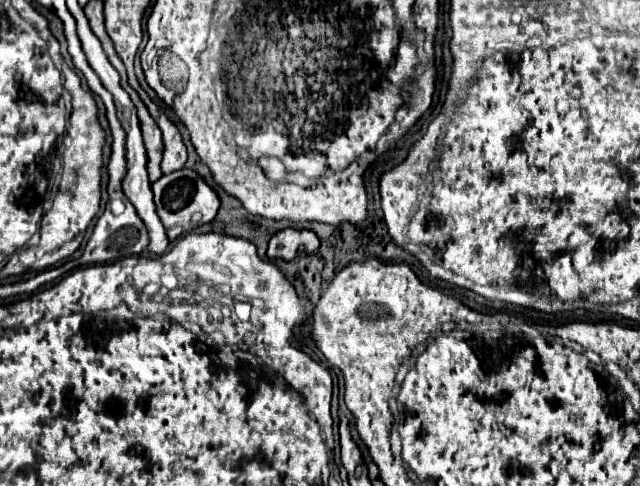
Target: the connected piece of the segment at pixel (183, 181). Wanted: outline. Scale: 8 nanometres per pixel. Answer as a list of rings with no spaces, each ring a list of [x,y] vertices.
[[[179,169],[175,173],[163,175],[161,179],[157,179],[153,183],[153,195],[155,195],[155,205],[157,205],[157,213],[167,229],[167,235],[171,241],[179,239],[185,231],[191,231],[195,227],[201,227],[209,221],[213,221],[213,217],[219,211],[219,197],[217,193],[207,185],[207,181],[193,169]]]

